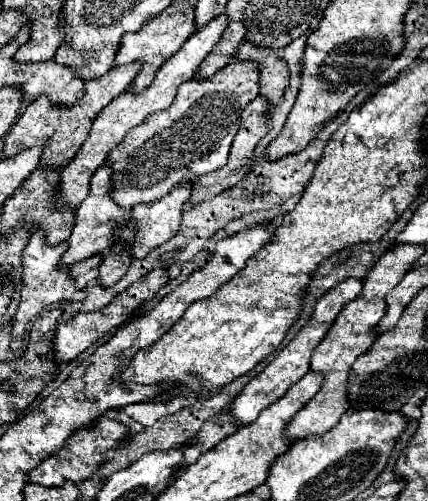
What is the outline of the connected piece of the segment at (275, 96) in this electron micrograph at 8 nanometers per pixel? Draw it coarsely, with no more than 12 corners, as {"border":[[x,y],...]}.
{"border":[[242,43],[234,61],[260,63],[260,95],[274,107],[290,79],[278,51]]}

